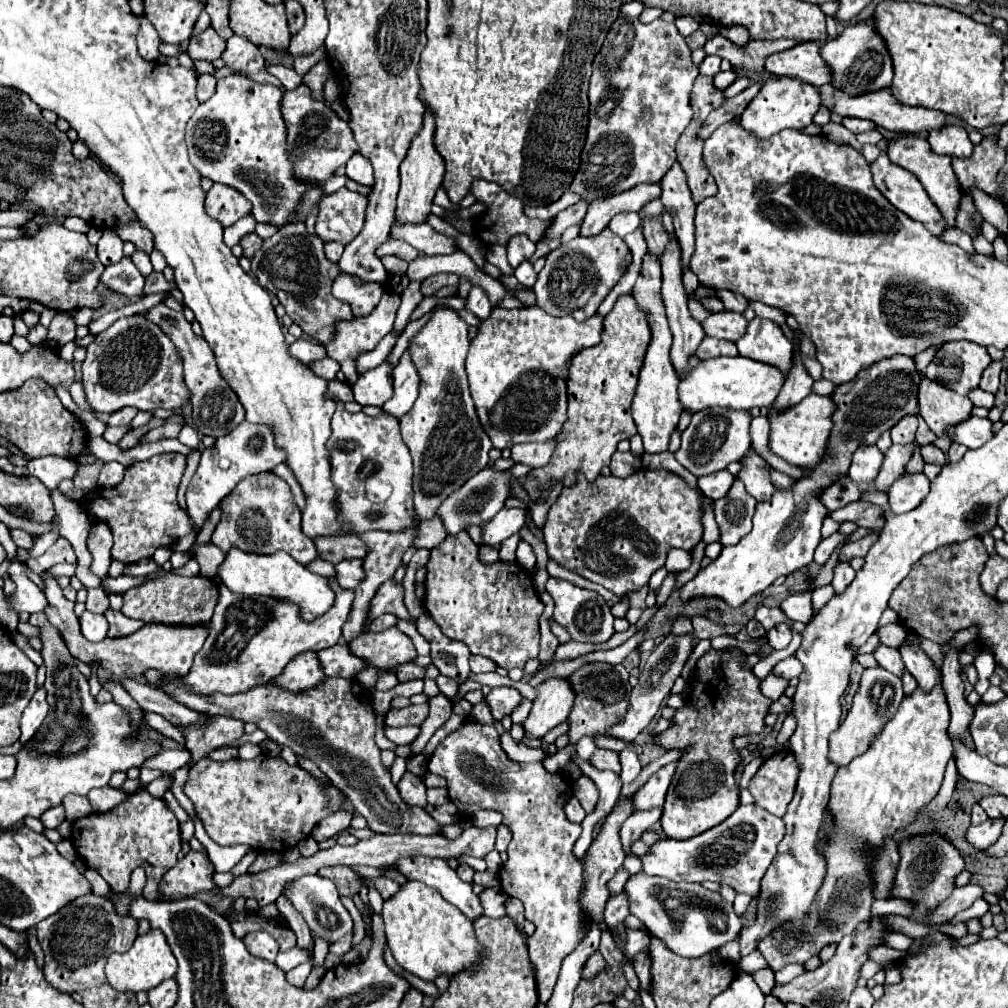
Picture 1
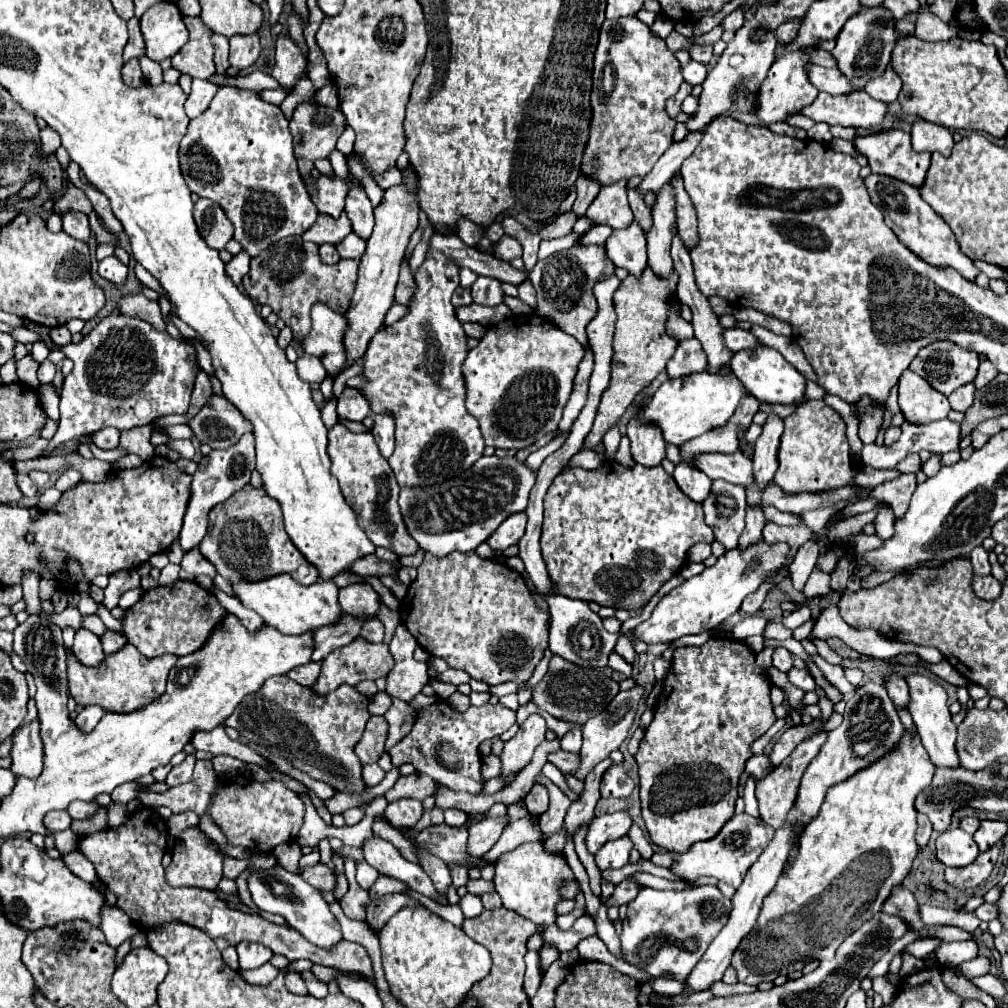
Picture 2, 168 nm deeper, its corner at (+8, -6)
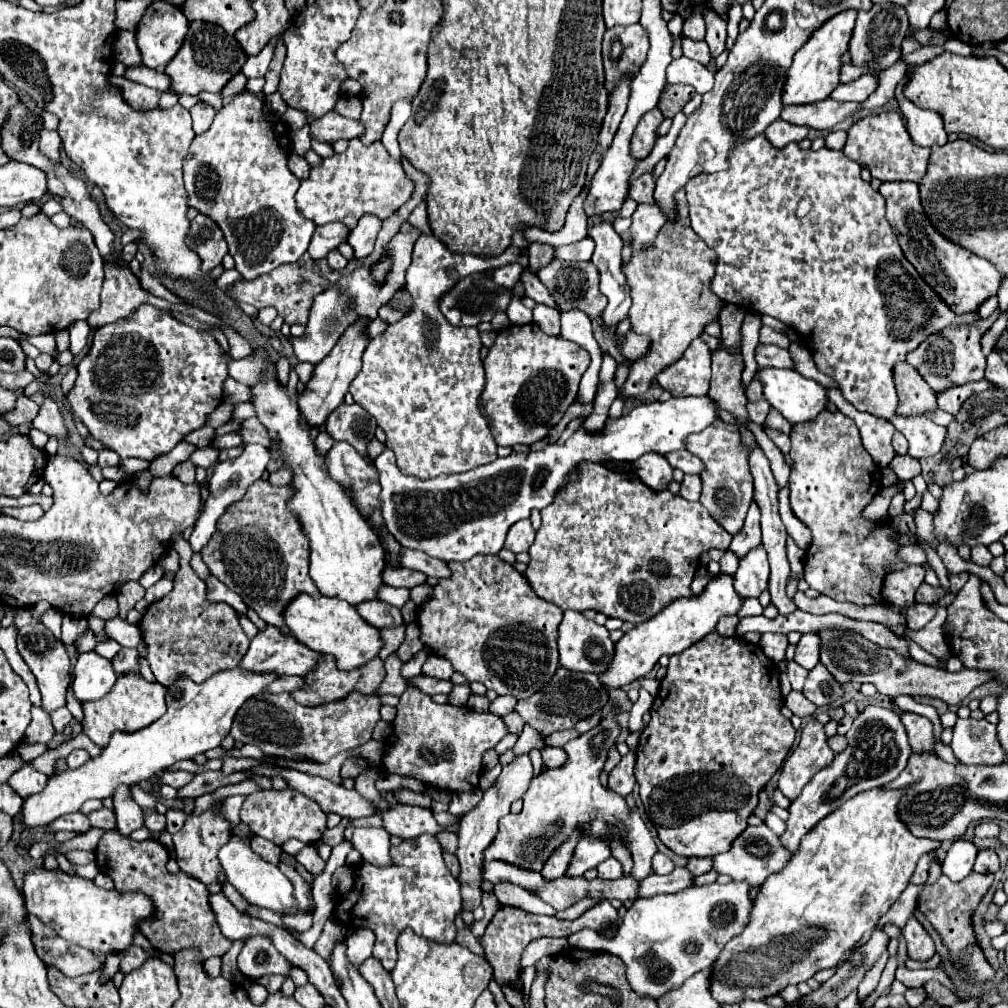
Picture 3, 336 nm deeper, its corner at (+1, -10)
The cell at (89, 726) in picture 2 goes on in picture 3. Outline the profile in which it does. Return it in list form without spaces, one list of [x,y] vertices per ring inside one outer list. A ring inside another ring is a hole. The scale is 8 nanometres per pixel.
[[[75,750],[75,752],[71,752],[71,754],[67,756],[67,766],[69,766],[69,768],[77,768],[79,764],[87,762],[89,758],[91,758],[91,756],[89,756],[87,750]]]

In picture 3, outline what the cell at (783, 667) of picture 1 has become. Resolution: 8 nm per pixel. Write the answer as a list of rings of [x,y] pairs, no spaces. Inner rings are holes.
[[[819,662],[807,676],[803,694],[817,706],[829,706],[841,698],[841,684],[831,676],[831,672]]]

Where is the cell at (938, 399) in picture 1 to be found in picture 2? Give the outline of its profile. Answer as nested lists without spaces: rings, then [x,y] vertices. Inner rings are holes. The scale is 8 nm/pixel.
[[[904,370],[898,382],[898,404],[908,422],[934,422],[942,420],[950,412],[948,398],[936,392],[922,376],[912,370]]]

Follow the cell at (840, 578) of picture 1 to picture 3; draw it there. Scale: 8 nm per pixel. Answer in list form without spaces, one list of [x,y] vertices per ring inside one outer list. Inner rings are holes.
[[[815,632],[803,634],[803,638],[797,644],[795,662],[801,664],[803,668],[811,670],[819,662],[819,650],[821,650],[821,638],[819,638],[819,634],[815,634]]]

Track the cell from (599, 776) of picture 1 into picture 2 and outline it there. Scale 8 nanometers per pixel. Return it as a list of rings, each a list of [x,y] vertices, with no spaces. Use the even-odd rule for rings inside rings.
[[[612,764],[602,778],[600,794],[602,798],[628,798],[634,790],[632,778],[626,774],[624,764]]]

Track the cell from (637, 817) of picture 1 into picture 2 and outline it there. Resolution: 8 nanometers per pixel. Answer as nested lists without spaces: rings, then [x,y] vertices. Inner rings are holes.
[[[628,836],[612,840],[596,852],[596,856],[594,856],[596,866],[600,868],[600,872],[604,872],[608,868],[622,868],[628,862],[630,850],[632,850],[632,842]]]

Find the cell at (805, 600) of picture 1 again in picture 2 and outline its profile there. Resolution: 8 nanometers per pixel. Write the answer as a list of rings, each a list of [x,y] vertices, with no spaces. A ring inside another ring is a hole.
[[[766,624],[766,630],[764,630],[764,640],[788,640],[792,638],[792,630],[788,630],[784,624]]]

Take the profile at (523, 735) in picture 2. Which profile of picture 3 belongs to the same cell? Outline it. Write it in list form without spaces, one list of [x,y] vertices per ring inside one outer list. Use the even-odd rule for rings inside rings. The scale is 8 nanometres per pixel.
[[[529,752],[519,754],[513,758],[513,762],[509,766],[505,766],[499,774],[499,778],[495,780],[495,784],[485,792],[483,800],[461,818],[459,824],[459,850],[457,850],[457,858],[461,864],[461,894],[463,894],[463,908],[465,910],[475,910],[481,904],[481,864],[483,864],[483,850],[491,844],[491,840],[497,834],[497,822],[501,816],[509,814],[509,806],[513,800],[521,798],[533,778],[533,764],[529,758]]]

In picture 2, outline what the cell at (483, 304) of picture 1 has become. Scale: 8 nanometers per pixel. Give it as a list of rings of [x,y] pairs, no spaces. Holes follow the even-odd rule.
[[[478,276],[478,280],[472,284],[472,298],[482,306],[498,306],[504,300],[504,292],[496,278]]]

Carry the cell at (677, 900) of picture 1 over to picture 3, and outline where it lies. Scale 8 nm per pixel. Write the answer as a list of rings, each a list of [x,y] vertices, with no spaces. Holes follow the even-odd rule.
[[[707,884],[691,886],[675,894],[657,894],[655,898],[637,898],[627,910],[619,934],[613,940],[605,940],[595,930],[585,928],[569,936],[573,948],[583,950],[603,950],[619,956],[627,966],[627,980],[639,996],[659,998],[665,992],[679,988],[695,972],[711,966],[721,954],[723,946],[749,922],[751,900],[749,884]]]

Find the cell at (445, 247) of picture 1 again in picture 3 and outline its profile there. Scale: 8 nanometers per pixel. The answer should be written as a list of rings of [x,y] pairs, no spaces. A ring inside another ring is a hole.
[[[529,268],[523,270],[519,282],[525,286],[525,294],[527,294],[529,298],[533,298],[535,302],[543,302],[543,304],[547,304],[547,306],[555,306],[555,302],[553,302],[549,290],[541,284],[541,280],[537,278],[537,274],[533,274]]]

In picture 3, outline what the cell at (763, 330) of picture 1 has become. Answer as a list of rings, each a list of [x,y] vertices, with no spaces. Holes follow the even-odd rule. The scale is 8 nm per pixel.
[[[761,368],[757,372],[761,384],[763,384],[763,396],[765,400],[777,408],[791,424],[797,422],[807,422],[811,418],[815,418],[827,404],[827,396],[825,396],[825,388],[821,384],[817,384],[815,380],[803,378],[797,370],[793,368]]]

